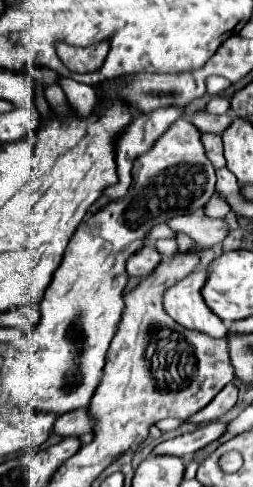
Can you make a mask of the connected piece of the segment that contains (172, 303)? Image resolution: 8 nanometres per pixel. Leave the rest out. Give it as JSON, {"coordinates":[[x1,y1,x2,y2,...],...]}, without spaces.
{"coordinates":[[192,271,164,291,164,311,182,327,196,329,210,337,224,337,226,325,206,307,200,289,206,281,206,271]]}

